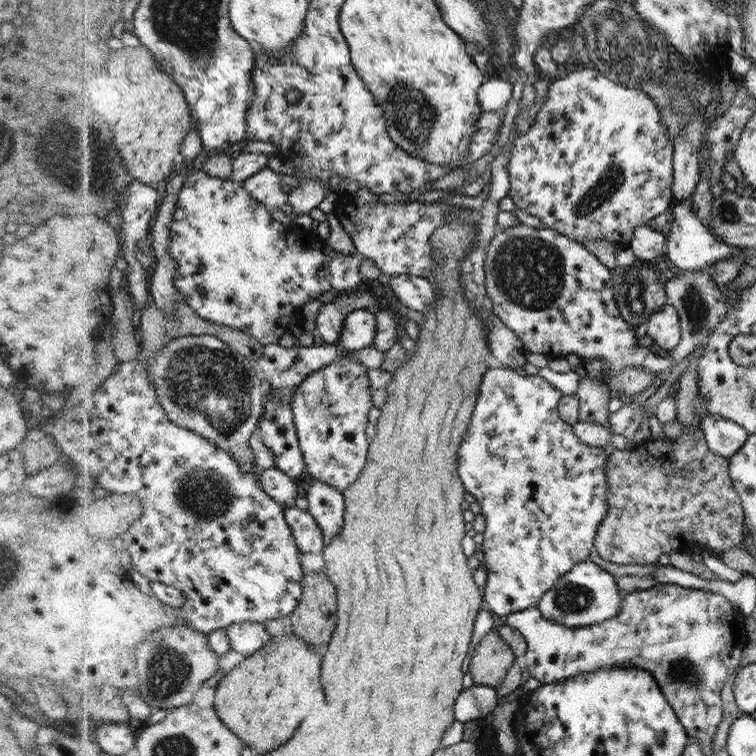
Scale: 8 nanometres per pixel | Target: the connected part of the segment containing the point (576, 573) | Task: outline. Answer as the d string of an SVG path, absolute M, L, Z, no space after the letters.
M588 558L584 562L575 564L566 575L562 575L555 586L543 595L536 607L544 617L555 621L556 624L582 628L614 619L623 606L624 597L625 594L622 594L616 585L614 575L598 567Z

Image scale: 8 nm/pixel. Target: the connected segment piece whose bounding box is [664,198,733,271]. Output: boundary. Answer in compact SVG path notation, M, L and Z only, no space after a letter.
M678 200L676 208L671 212L672 224L666 241L664 258L671 265L681 271L691 271L704 269L708 264L720 261L726 256L730 256L733 247L716 241L715 234L712 234L708 227L704 226L692 209L692 200Z

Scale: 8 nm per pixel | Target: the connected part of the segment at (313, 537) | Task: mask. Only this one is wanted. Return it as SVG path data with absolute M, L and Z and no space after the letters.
M289 506L286 510L288 524L295 529L295 537L299 547L307 553L323 553L325 534L321 524L318 524L316 517L309 511L296 506Z

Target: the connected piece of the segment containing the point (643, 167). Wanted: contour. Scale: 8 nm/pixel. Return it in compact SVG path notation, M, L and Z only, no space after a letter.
M595 68L571 69L567 76L562 75L557 78L550 86L547 92L547 99L542 104L539 113L535 116L533 125L525 132L521 133L513 140L511 148L510 161L506 164L508 175L510 176L510 190L508 197L514 201L514 204L526 212L536 216L542 221L542 226L554 230L559 230L568 238L572 238L580 243L584 239L596 239L610 241L610 243L630 244L633 234L640 227L646 226L649 220L654 216L666 212L672 202L672 144L670 144L670 134L666 124L663 124L662 112L655 104L654 99L648 96L640 88L628 88L627 85L620 84L619 81L611 80L604 76Z

